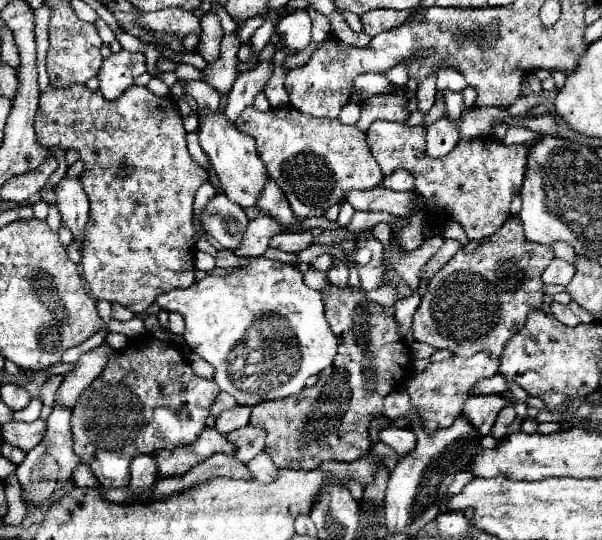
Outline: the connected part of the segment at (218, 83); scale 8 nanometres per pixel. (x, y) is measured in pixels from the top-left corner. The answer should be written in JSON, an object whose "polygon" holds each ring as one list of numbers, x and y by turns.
{"polygon":[[230,33,222,37,222,51,220,51,220,59,212,65,206,65,206,69,202,71,206,77,206,83,212,85,214,89,218,89,220,95,226,95,232,89,232,83,238,75,238,57,236,51,240,47,238,35]]}

